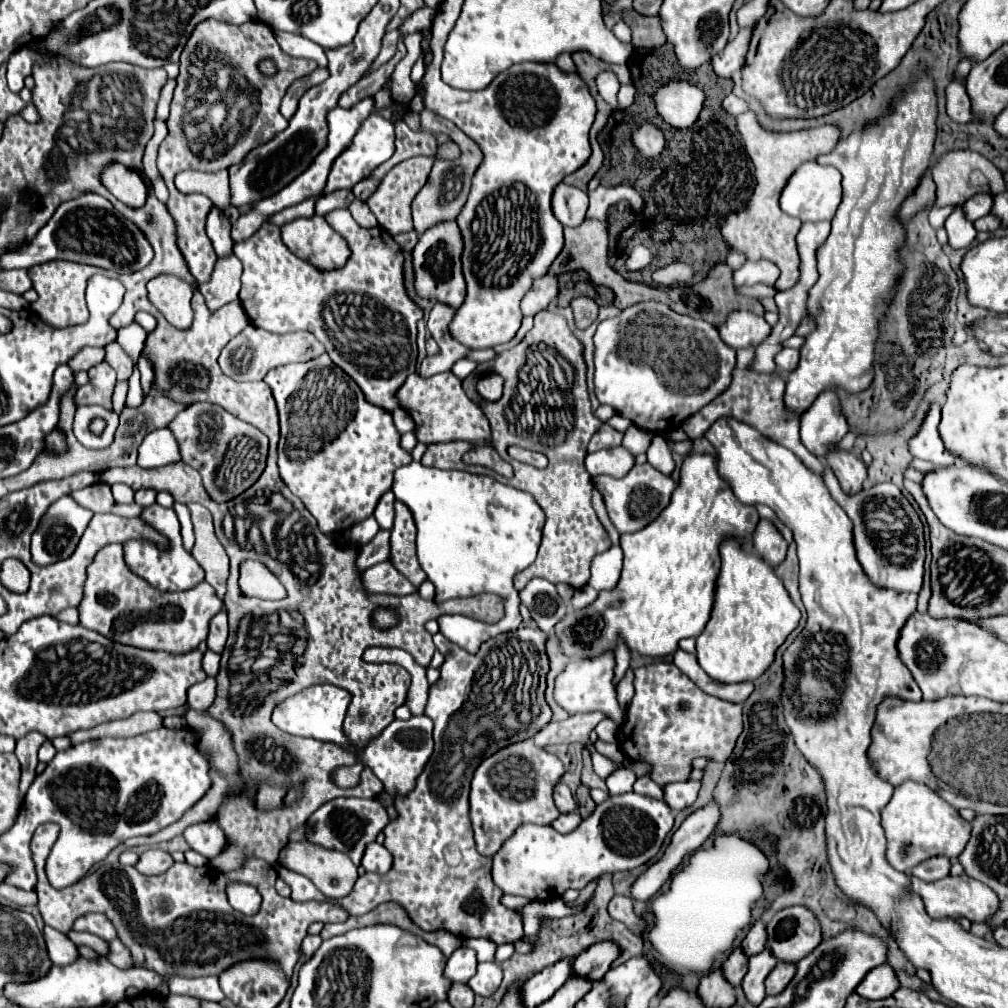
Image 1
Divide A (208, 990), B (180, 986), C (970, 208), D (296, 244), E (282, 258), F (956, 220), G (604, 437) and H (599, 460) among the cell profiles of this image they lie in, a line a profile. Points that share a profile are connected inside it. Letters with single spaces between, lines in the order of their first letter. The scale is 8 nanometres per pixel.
A B
C
D
E
F
G
H

